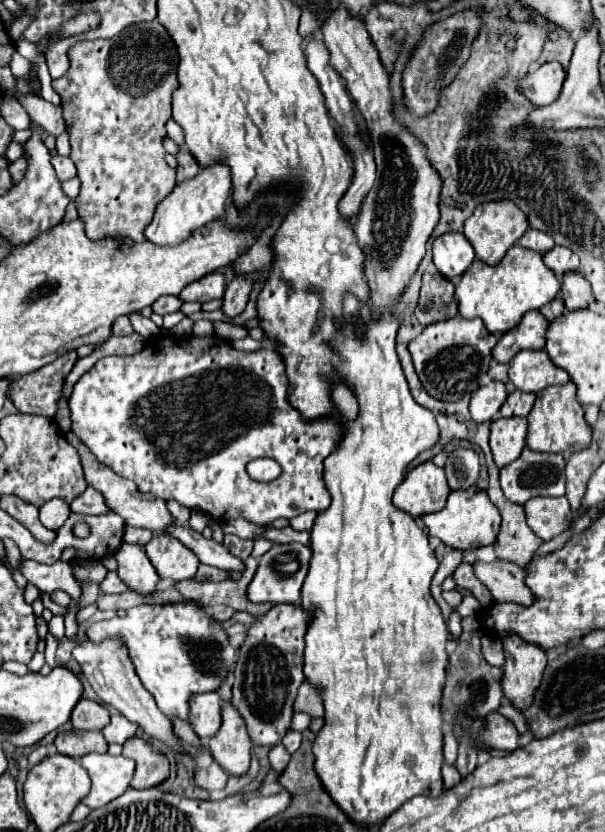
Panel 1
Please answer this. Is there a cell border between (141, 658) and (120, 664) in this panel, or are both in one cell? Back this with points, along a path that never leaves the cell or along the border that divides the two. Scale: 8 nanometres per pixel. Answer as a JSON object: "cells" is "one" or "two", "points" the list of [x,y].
{"cells":"two","points":[[106,641],[118,639],[123,644],[123,647],[127,648],[127,655],[130,657],[136,674],[144,686]]}

